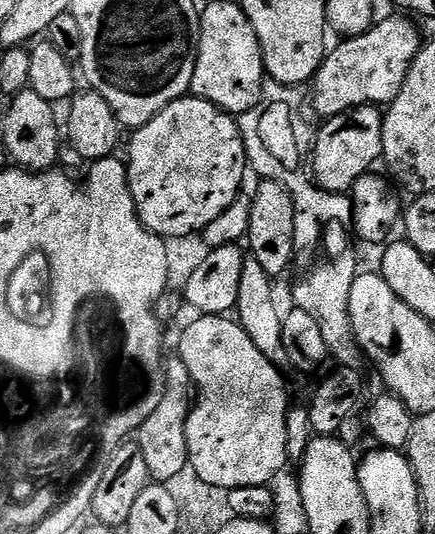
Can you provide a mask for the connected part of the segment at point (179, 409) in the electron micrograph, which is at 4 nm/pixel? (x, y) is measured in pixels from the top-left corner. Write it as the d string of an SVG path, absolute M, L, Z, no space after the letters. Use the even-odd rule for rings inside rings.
M177 368L168 372L162 378L158 406L138 431L142 456L146 456L146 468L150 468L150 479L156 484L172 484L183 470L189 469L186 424L196 401L196 385L186 369Z

